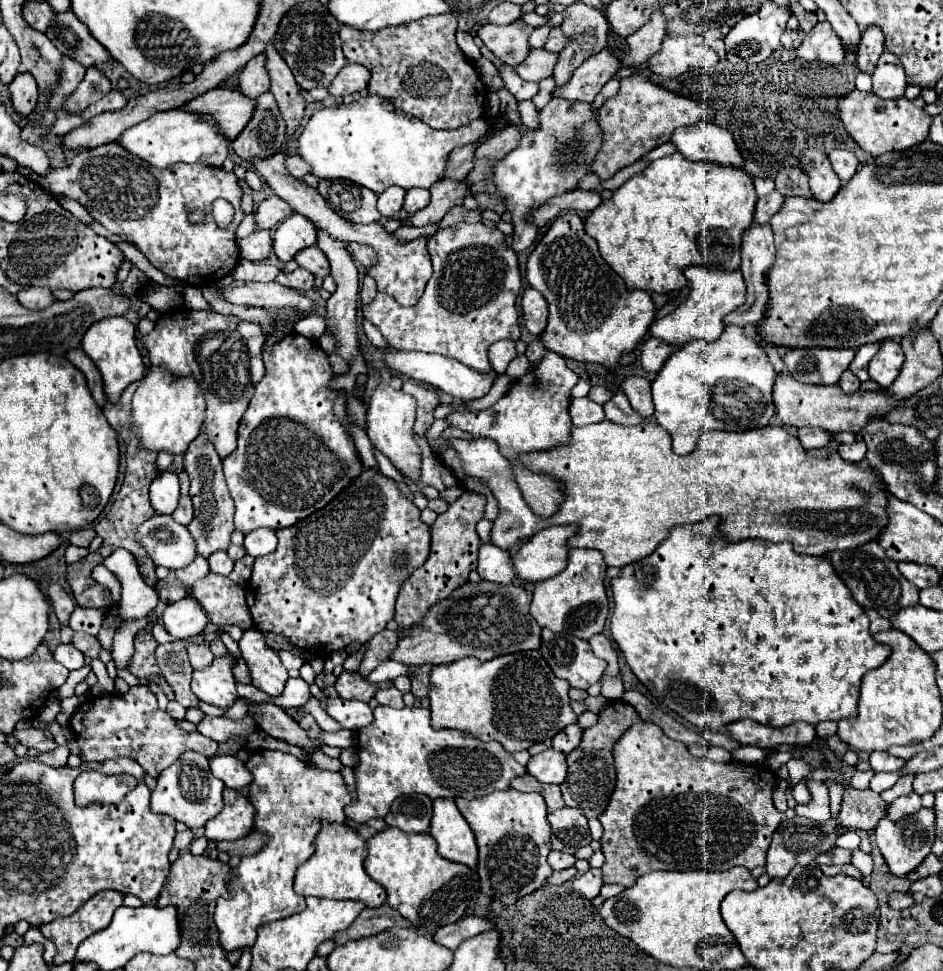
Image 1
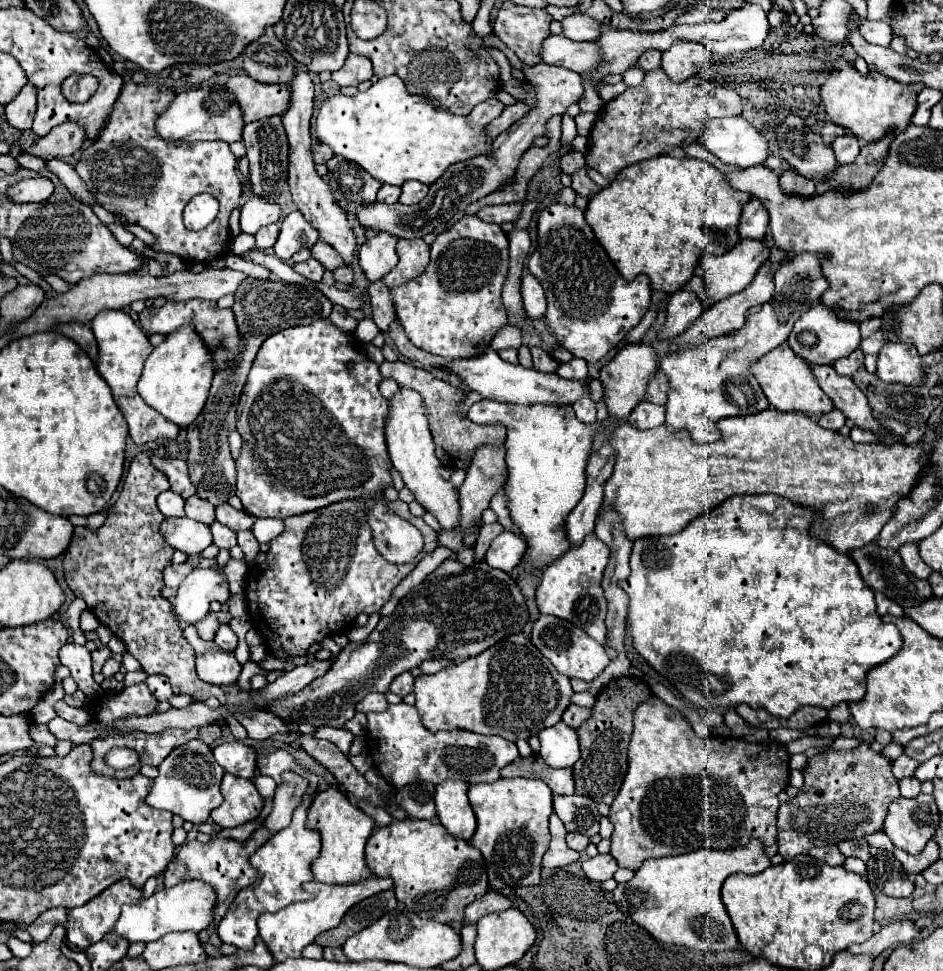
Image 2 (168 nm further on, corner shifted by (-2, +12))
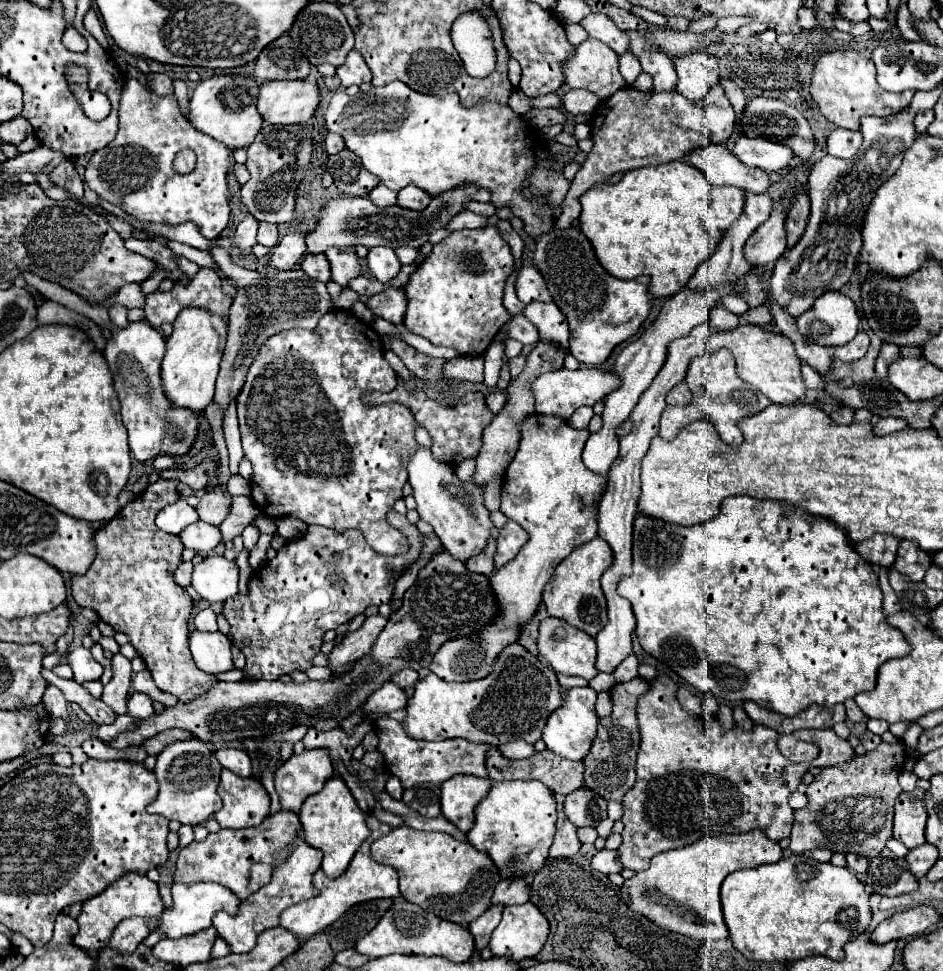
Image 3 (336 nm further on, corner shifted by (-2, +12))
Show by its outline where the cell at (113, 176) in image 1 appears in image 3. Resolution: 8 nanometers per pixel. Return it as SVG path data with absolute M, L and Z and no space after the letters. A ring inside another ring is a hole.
M128 80L122 90L120 102L120 130L116 140L104 148L94 152L86 166L86 184L102 198L110 200L112 204L120 206L124 212L144 220L144 222L160 222L168 226L194 222L200 228L200 234L208 240L218 238L220 232L228 226L230 220L230 206L228 206L228 186L226 186L226 172L230 168L230 150L216 142L214 138L198 132L192 124L180 114L176 96L158 96L154 90L146 88L138 80ZM192 148L198 156L196 170L188 176L180 176L172 168L172 160L176 152Z

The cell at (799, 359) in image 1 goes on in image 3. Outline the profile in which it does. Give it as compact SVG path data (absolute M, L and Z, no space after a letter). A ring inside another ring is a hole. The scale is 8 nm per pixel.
M826 292L814 306L798 316L798 328L808 342L820 346L840 346L858 332L856 304L842 292Z

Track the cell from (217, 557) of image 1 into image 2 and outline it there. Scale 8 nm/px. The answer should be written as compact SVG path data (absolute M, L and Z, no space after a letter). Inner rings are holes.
M214 522L212 526L212 536L214 536L214 544L218 546L218 548L224 548L224 550L230 550L232 546L236 546L236 534L230 530L230 528L226 528L226 526L222 526L220 522Z

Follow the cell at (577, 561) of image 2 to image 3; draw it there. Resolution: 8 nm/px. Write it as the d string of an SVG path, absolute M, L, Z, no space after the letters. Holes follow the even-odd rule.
M594 538L570 552L570 556L554 570L554 578L550 584L546 584L544 590L544 604L550 616L568 620L572 626L584 630L590 636L596 636L596 632L604 624L596 624L596 620L608 620L606 614L606 598L600 588L602 574L612 566L612 550L608 544L600 538Z

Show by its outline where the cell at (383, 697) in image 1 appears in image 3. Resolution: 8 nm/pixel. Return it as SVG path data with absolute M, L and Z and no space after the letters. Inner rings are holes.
M402 668L398 674L392 676L392 682L400 684L402 688L410 688L410 686L414 686L418 682L418 672L410 670L410 668Z

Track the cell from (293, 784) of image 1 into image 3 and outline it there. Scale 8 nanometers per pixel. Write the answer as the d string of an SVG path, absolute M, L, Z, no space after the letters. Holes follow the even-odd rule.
M302 838L296 840L294 848L292 848L292 856L288 860L284 860L282 864L276 866L270 884L262 886L256 894L248 896L242 904L236 916L218 912L214 916L214 928L218 930L218 936L226 940L226 944L230 946L232 952L240 954L240 952L248 952L252 946L256 946L256 936L268 928L276 928L280 924L280 912L284 912L284 908L294 906L298 902L304 902L308 898L316 896L316 888L312 884L312 876L314 872L320 868L322 862L322 852L308 846Z

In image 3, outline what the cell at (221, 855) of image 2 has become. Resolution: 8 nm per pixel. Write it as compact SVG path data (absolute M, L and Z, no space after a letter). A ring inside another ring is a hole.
M276 812L268 816L260 826L242 828L242 830L226 830L222 828L216 834L208 834L204 842L192 842L182 848L176 862L174 882L218 882L230 888L240 900L258 892L272 878L274 866L280 860L288 858L294 840L300 836L302 824L294 812Z

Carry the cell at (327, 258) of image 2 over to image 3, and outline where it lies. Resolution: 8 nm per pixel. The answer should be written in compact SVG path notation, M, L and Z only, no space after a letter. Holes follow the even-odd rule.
M330 248L326 250L326 256L332 268L332 280L340 286L346 286L352 278L360 276L362 268L354 248Z

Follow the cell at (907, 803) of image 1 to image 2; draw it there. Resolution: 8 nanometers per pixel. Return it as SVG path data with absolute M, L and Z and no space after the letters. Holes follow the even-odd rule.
M902 778L900 780L900 792L904 798L914 798L920 794L920 782L916 778Z

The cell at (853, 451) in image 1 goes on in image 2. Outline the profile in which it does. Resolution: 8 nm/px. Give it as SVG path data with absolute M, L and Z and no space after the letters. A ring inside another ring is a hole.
M854 426L854 428L852 428L850 438L852 438L854 442L876 442L876 440L878 440L870 430L860 430L858 426Z

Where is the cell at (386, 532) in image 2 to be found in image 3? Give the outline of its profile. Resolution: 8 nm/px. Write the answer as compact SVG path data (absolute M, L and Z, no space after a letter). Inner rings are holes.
M336 310L324 314L316 332L292 328L266 340L236 398L244 456L254 466L252 498L260 512L270 518L294 516L306 524L320 524L334 530L360 528L366 542L378 554L396 556L406 552L408 542L404 534L386 522L386 514L402 498L402 488L408 482L408 472L400 464L400 452L408 446L416 448L414 432L418 424L410 408L400 402L382 406L362 404L364 392L392 392L392 388L396 388L396 372L384 360L380 334L352 312ZM330 436L340 440L340 450L324 452L322 438L328 440Z

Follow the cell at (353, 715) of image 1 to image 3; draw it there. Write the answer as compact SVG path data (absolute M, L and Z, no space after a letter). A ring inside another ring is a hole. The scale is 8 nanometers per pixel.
M382 684L382 688L378 688L366 702L364 712L368 714L376 714L376 712L392 712L392 710L400 710L404 708L408 702L406 692L398 686L398 684Z

